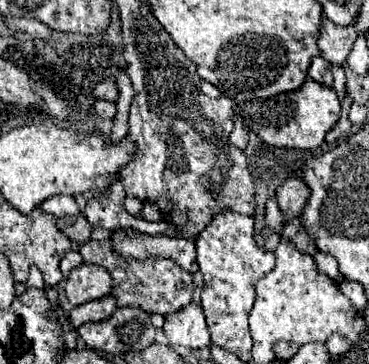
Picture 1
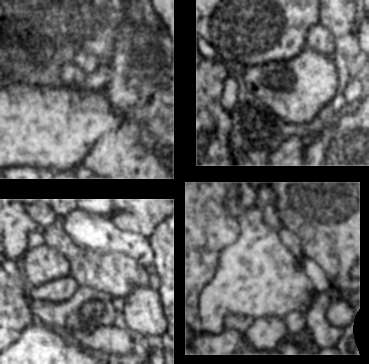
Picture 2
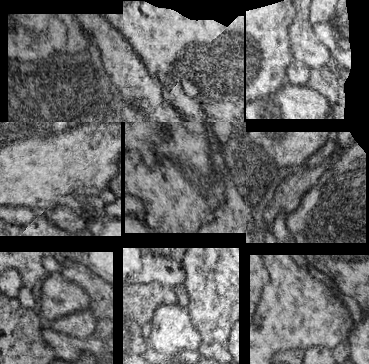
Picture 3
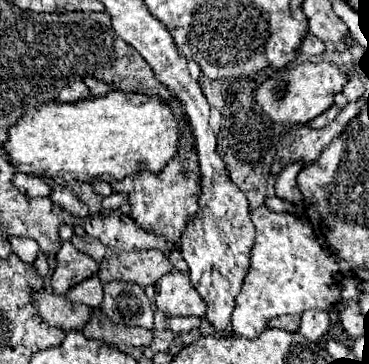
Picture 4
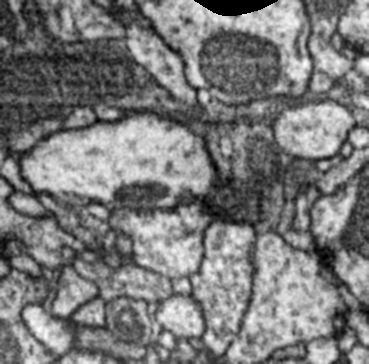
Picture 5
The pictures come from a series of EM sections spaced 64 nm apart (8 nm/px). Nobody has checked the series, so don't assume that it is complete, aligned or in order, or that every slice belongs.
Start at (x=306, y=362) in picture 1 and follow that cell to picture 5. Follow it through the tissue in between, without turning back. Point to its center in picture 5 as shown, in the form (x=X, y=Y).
(x=323, y=353)

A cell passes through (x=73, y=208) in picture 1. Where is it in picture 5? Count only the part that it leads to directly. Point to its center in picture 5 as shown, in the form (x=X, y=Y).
(x=26, y=204)

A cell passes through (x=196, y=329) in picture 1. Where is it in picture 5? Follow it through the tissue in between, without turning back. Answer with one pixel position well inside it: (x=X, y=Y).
(x=181, y=316)

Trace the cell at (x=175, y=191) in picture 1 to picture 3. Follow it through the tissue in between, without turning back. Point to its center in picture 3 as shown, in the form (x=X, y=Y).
(x=174, y=202)

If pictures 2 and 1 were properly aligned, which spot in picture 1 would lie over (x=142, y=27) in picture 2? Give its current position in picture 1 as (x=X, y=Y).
(x=159, y=61)

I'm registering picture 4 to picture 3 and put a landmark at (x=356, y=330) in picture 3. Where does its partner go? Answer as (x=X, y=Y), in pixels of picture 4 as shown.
(x=346, y=298)

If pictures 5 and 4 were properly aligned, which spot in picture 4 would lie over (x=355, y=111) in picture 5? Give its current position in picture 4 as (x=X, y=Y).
(x=351, y=69)

